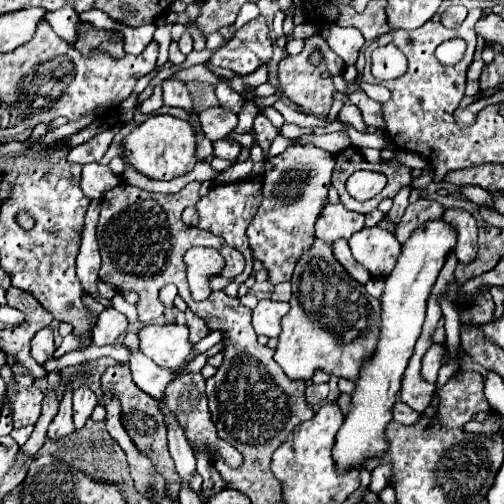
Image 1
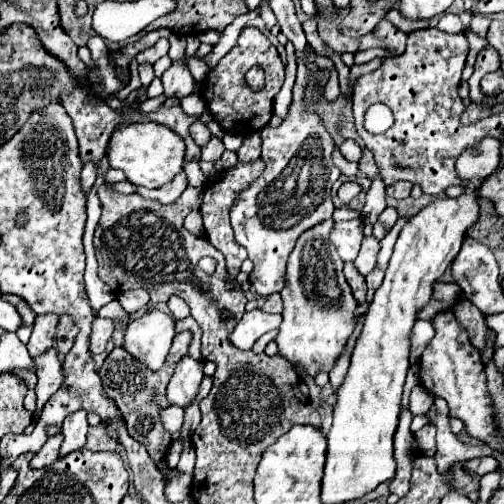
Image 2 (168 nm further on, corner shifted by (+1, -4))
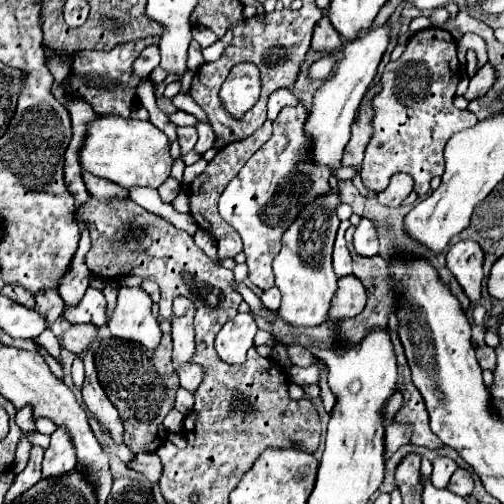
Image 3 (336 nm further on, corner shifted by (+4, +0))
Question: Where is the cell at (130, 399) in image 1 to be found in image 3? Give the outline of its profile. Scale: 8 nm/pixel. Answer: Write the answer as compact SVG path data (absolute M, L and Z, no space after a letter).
M162 336L162 342L156 350L144 350L138 344L106 338L100 340L96 350L96 370L98 380L116 406L124 420L124 444L134 452L156 452L166 440L168 430L160 424L170 408L174 408L174 398L180 388L178 376L172 368L172 338Z

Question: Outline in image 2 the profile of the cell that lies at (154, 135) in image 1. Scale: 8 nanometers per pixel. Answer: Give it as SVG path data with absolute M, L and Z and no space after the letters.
M135 122L117 128L111 134L107 146L109 166L123 170L131 184L145 188L161 188L163 184L171 182L173 176L177 176L183 170L183 154L185 154L183 140L167 126L155 122Z

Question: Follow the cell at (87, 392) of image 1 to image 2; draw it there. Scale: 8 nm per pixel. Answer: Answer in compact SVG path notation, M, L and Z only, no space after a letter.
M77 410L73 414L69 414L65 420L63 420L63 444L59 448L59 458L75 452L75 450L81 450L87 442L87 430L89 430L89 424L87 424L87 412L85 410Z

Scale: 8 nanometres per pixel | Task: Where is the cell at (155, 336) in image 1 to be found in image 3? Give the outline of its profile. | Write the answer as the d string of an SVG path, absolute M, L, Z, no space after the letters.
M140 286L120 288L118 304L108 328L114 338L136 342L148 350L154 350L162 336L162 330L152 316L152 300Z

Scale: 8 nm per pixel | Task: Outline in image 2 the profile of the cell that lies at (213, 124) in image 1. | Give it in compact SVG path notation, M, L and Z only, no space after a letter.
M199 120L191 124L189 132L191 132L191 138L195 140L195 144L197 144L197 146L203 146L203 144L207 144L207 140L211 138L211 132L209 132L209 128L207 128L203 122L199 122Z

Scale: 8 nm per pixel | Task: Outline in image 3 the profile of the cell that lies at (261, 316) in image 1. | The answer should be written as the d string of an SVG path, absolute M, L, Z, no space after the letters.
M236 314L230 322L222 326L222 330L216 336L216 352L218 356L228 364L242 364L246 360L246 352L252 346L252 340L258 332L254 316L248 314Z

